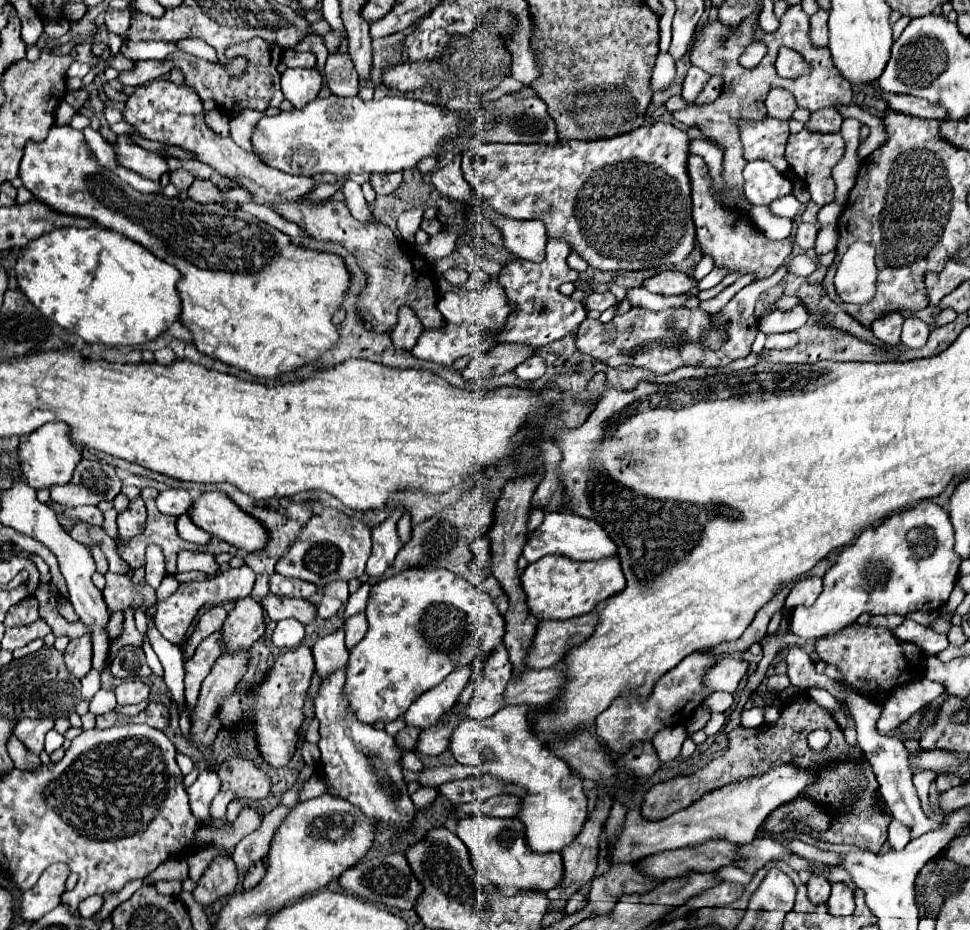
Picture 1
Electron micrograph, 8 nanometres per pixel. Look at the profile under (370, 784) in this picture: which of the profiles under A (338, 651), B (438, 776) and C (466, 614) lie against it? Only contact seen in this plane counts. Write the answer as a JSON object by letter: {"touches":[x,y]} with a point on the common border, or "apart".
{"A":{"touches":[333,673]},"B":{"touches":[403,777]},"C":{"touches":[348,705]}}

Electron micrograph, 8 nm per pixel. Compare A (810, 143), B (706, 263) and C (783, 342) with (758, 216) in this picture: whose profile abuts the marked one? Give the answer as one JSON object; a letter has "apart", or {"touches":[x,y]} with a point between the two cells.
{"A":"apart","B":"apart","C":"apart"}

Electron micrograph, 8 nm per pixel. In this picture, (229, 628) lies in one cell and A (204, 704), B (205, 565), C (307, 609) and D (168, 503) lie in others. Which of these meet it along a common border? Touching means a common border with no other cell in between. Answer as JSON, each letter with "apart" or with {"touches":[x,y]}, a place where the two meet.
{"A":{"touches":[235,650]},"B":"apart","C":{"touches":[263,608]},"D":"apart"}

